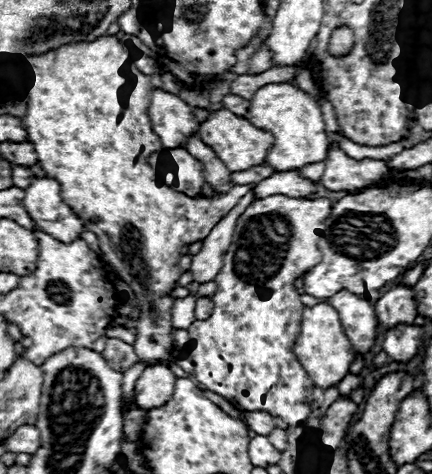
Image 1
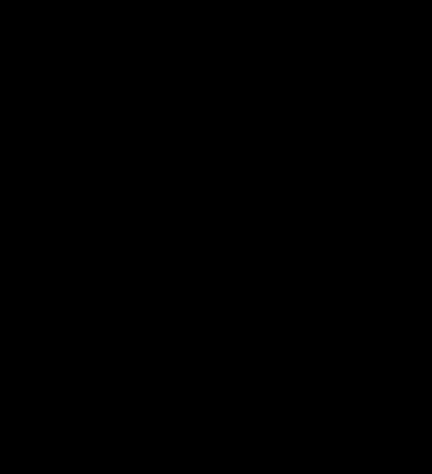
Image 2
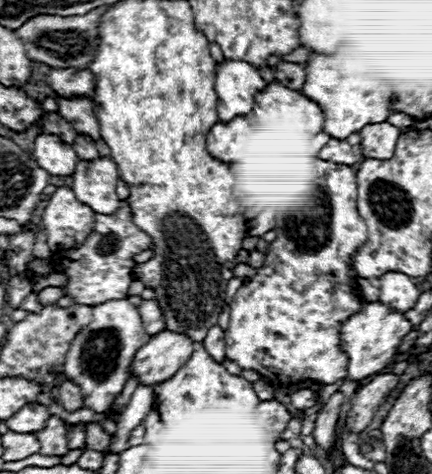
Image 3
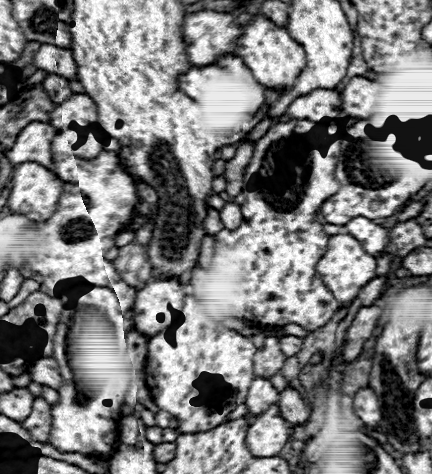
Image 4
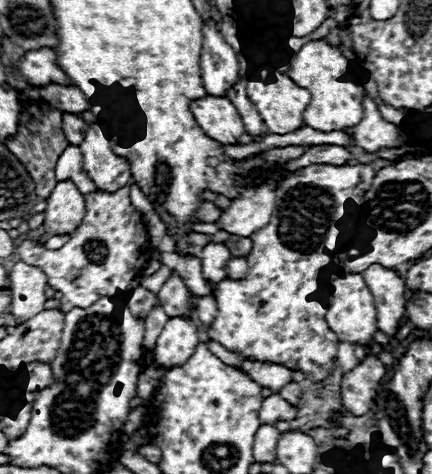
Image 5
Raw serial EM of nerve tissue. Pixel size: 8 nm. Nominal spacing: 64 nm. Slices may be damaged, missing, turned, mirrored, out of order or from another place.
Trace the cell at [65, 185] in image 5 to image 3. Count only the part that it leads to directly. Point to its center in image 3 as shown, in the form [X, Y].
[68, 221]

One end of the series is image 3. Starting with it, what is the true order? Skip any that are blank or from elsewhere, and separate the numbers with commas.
3, 4, 1, 5

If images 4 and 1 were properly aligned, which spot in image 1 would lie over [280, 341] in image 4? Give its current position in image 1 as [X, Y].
[271, 438]

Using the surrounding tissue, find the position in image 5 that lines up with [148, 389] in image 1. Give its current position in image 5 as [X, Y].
[164, 352]

